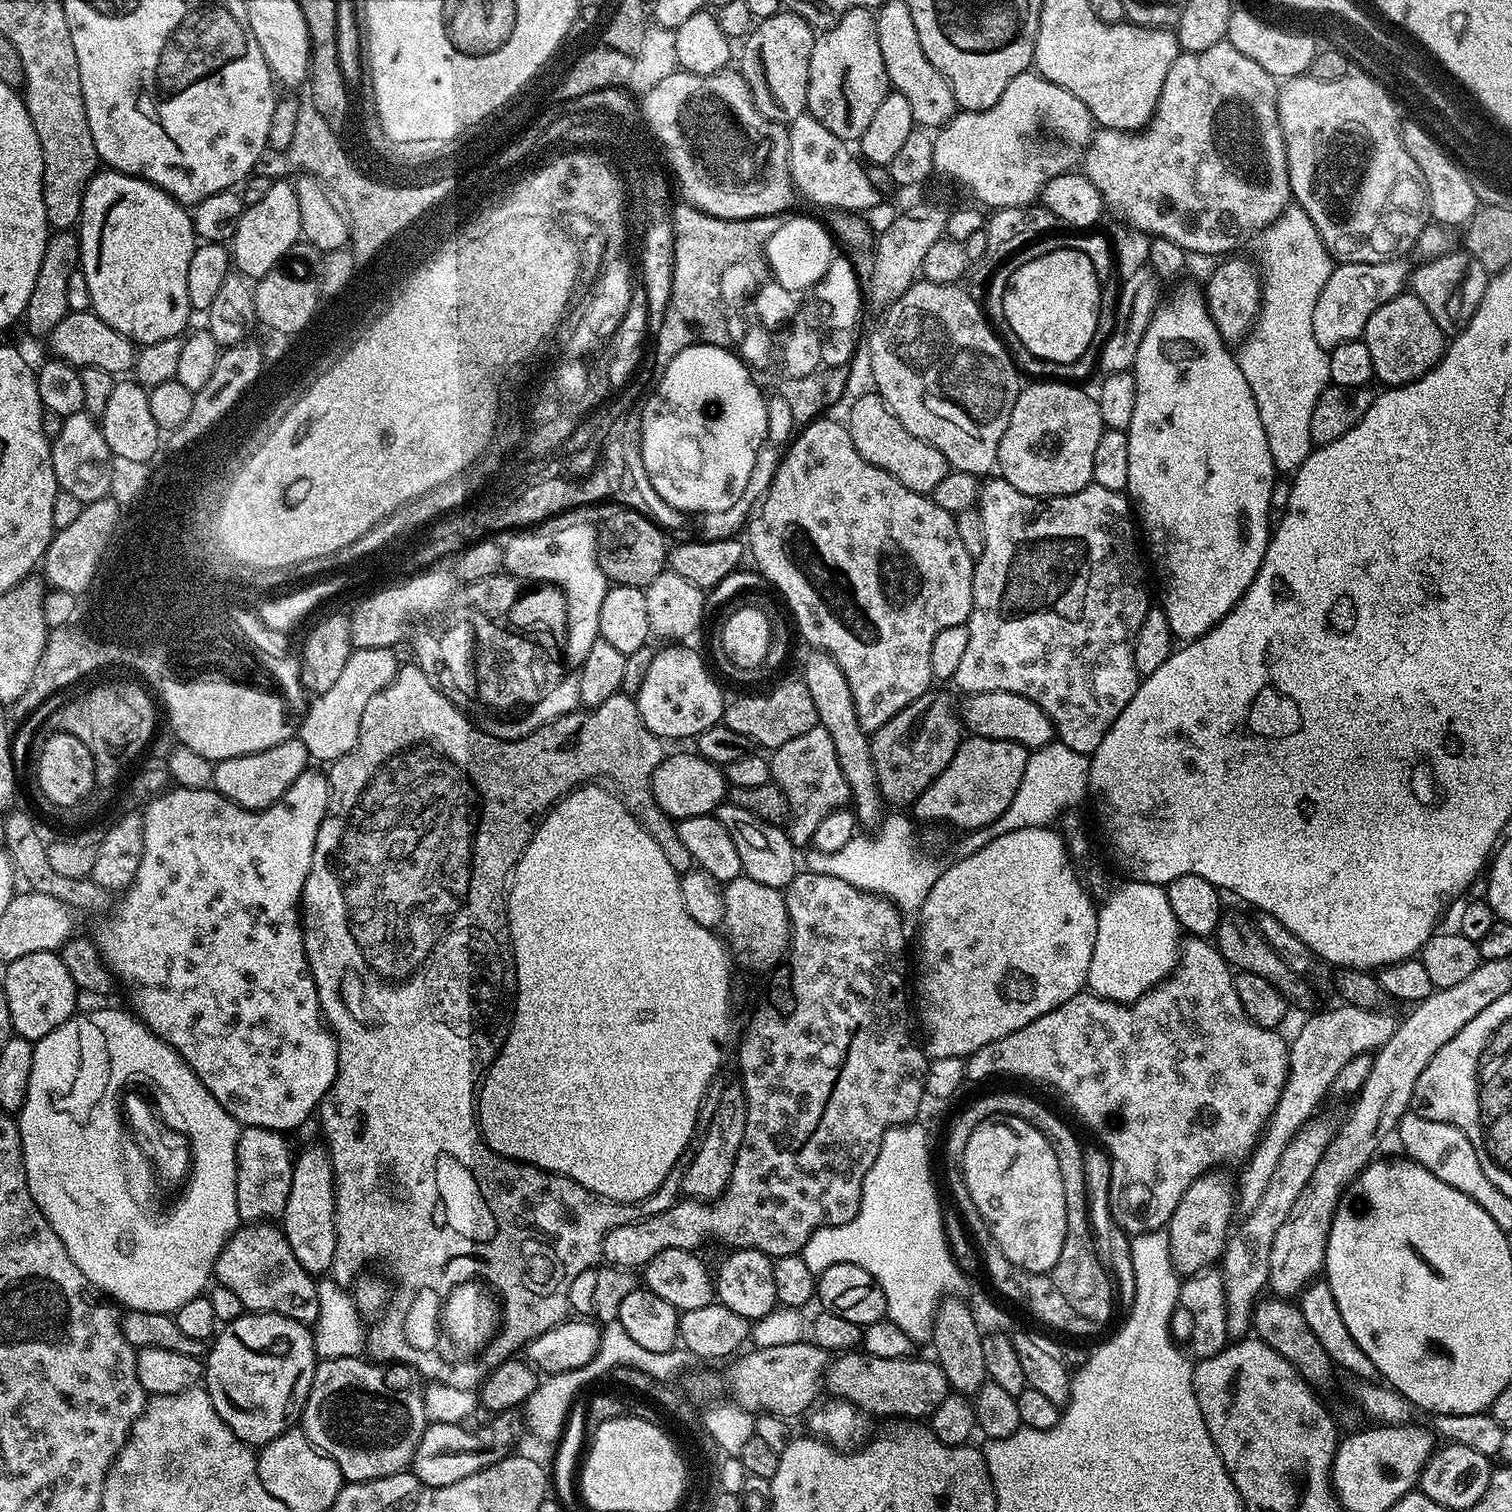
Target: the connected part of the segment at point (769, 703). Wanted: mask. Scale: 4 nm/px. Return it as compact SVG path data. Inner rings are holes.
M802 682L796 684L780 684L769 696L744 696L727 705L724 709L722 723L730 726L734 734L742 734L753 745L761 744L767 750L775 750L790 738L798 738L798 734L806 734L806 730L817 727L814 702L810 702L810 694Z

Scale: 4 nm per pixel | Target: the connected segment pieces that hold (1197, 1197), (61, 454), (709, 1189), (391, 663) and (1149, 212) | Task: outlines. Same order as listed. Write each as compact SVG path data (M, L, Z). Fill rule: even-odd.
M1213 1170L1199 1176L1184 1191L1182 1198L1178 1198L1178 1206L1174 1206L1174 1214L1168 1219L1166 1231L1170 1258L1181 1277L1195 1276L1197 1272L1211 1269L1224 1255L1233 1227L1232 1208L1234 1210L1234 1180L1224 1172L1227 1171Z
M85 411L66 416L62 422L61 433L50 443L54 478L59 491L74 494L74 498L78 498L85 505L91 503L92 496L100 502L113 491L111 488L114 486L114 479L106 467L106 462L113 454L104 437L104 431L99 426L97 417L90 416ZM93 480L97 480L97 482L92 490Z
M743 1087L728 1088L720 1096L716 1109L712 1112L712 1121L704 1132L704 1141L700 1144L700 1153L696 1160L686 1164L682 1178L682 1193L688 1198L699 1198L711 1202L727 1188L738 1150L742 1146L742 1138L746 1134L746 1114L748 1100L744 1097Z
M357 648L346 658L342 674L335 679L334 686L315 697L316 701L308 708L304 721L300 724L298 738L306 746L309 757L313 761L331 762L340 760L358 742L358 734L362 726L362 710L366 710L366 702L374 698L386 685L396 679L398 667L397 653L390 648Z
M1221 42L1210 46L1210 50L1201 52L1181 51L1170 70L1166 74L1166 82L1162 86L1162 94L1156 103L1156 109L1151 120L1144 125L1139 134L1131 137L1132 144L1112 144L1113 133L1108 130L1100 130L1092 137L1096 143L1096 156L1092 156L1092 176L1096 176L1093 186L1104 188L1104 203L1113 213L1120 208L1136 220L1136 229L1151 234L1153 237L1161 236L1169 239L1178 247L1184 249L1185 253L1197 252L1200 256L1216 256L1228 254L1231 248L1236 248L1240 240L1247 241L1253 234L1260 232L1266 225L1272 224L1283 214L1285 208L1289 207L1292 200L1292 187L1287 175L1282 171L1282 160L1279 155L1272 153L1272 143L1277 143L1280 134L1280 125L1276 122L1276 94L1278 91L1277 81L1254 58L1246 58L1234 46L1227 42Z

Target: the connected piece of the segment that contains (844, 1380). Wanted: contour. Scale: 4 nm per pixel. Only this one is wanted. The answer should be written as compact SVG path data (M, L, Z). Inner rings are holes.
M853 1350L837 1355L828 1365L823 1387L833 1397L848 1400L862 1412L888 1418L928 1418L950 1395L946 1374L935 1359L874 1358L874 1354Z

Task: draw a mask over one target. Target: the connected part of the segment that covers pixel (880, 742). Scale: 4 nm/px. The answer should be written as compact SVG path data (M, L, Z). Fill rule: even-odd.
M937 690L910 702L906 710L894 714L876 732L871 733L874 770L878 774L880 795L889 805L915 805L916 799L950 766L962 743L962 721L957 709Z

